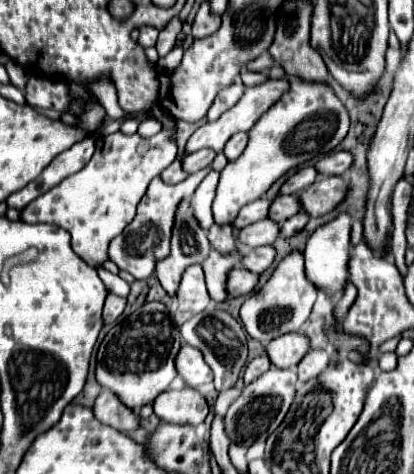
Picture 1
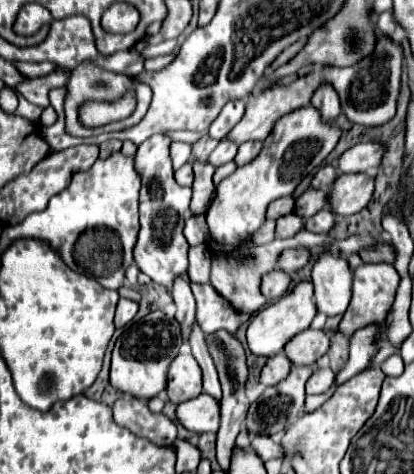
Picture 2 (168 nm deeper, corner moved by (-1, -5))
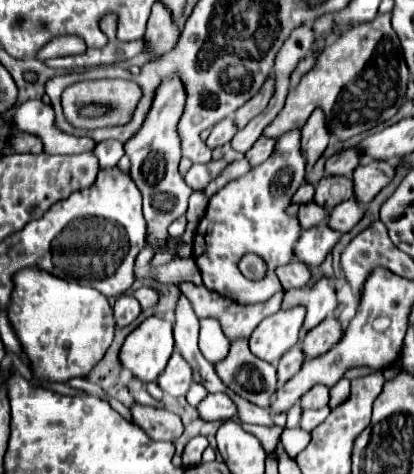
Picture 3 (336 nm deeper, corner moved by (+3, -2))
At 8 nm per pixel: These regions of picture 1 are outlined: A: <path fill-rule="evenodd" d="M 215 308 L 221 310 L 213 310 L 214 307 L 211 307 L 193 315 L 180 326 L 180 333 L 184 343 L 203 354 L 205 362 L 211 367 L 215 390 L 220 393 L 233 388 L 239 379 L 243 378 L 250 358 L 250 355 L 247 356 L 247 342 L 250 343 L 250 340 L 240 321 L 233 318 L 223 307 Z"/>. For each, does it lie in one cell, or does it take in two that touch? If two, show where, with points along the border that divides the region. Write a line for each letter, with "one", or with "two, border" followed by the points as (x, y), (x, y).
A: one

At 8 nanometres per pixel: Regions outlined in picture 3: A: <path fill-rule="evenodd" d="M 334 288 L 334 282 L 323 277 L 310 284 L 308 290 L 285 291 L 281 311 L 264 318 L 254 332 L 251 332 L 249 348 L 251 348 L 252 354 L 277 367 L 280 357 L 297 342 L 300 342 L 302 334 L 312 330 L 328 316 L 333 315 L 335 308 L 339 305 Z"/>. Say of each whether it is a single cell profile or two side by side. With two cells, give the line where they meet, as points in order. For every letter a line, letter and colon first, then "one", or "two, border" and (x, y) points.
A: two, border (281, 311), (298, 305), (305, 310), (300, 329), (302, 333)

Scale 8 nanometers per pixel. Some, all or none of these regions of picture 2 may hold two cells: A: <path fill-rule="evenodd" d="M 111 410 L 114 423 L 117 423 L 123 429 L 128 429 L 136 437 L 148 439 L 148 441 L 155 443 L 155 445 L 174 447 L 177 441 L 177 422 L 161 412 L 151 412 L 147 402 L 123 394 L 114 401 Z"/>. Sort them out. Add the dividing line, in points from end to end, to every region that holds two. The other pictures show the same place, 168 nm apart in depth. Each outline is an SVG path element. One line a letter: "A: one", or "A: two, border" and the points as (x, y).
A: one

